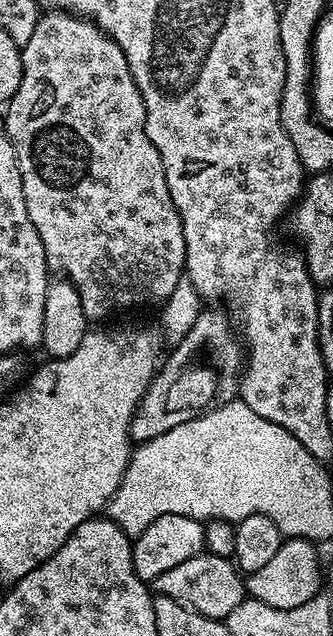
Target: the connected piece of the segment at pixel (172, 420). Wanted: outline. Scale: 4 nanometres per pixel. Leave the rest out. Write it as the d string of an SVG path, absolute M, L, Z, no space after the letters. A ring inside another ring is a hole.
M219 311L200 312L190 332L171 349L168 361L166 356L159 365L146 394L136 403L130 433L133 441L158 438L158 434L166 434L166 430L174 430L174 426L182 426L182 422L190 422L211 408L237 399L246 352L234 331L233 321L225 311Z

